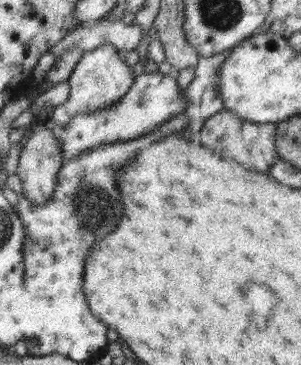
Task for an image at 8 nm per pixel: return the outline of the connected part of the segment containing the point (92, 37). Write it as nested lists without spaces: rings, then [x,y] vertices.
[[[104,17],[94,23],[78,27],[62,41],[48,48],[57,58],[68,48],[79,47],[81,53],[92,51],[102,44],[113,45],[117,51],[134,51],[142,41],[142,31],[137,25],[126,25],[122,20],[112,20]]]

